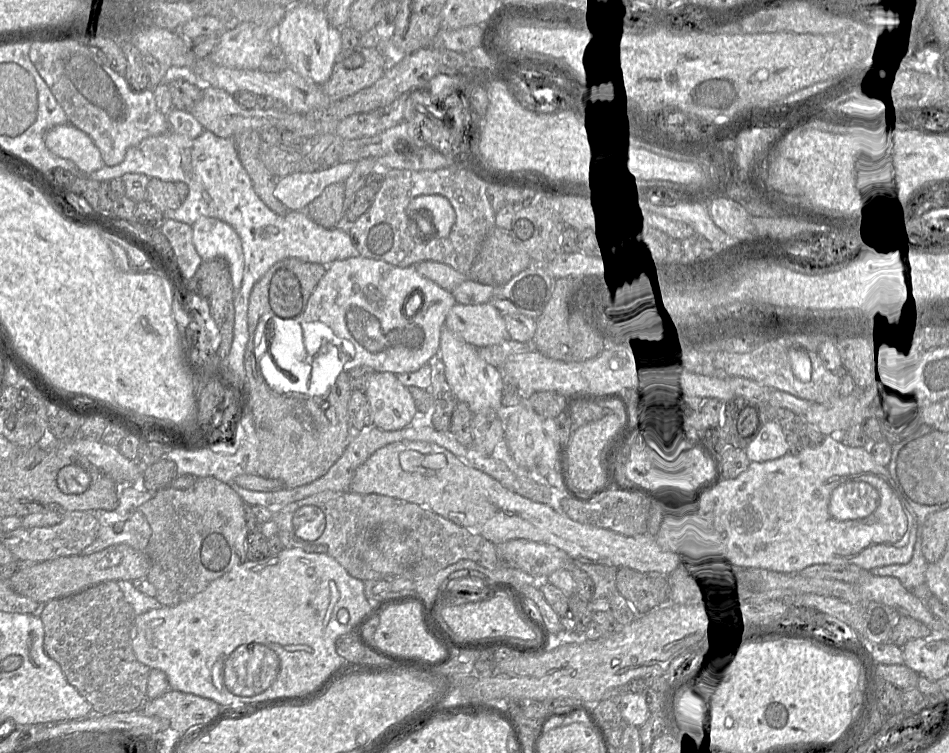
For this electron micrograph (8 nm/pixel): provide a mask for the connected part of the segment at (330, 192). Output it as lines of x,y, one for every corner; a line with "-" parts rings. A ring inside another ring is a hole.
345,183
327,186
319,197
306,208
306,213
318,225
333,229
343,225

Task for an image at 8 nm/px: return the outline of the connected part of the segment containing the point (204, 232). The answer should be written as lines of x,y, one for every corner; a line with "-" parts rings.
201,217
193,225
193,243
203,261
223,255
230,263
234,297
241,288
244,254
239,235
229,224
211,217

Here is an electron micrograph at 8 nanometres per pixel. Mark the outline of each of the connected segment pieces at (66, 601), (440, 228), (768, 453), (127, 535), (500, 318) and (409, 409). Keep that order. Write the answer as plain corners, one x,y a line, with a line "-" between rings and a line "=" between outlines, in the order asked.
105,581
99,584
96,584
94,586
88,587
76,594
73,594
71,596
67,596
67,597
62,597
62,598
57,598
57,599
53,599
50,600
46,603
39,603
39,604
44,604
44,608
43,611
40,614
40,618
43,622
44,625
44,631
45,631
45,635
44,635
44,650
46,651
46,653
49,655
50,658
52,658
53,660
55,660
56,662
58,662
58,664
60,665
63,673
65,674
66,679
68,680
68,682
73,685
78,692
92,705
92,708
94,711
98,712
98,713
115,713
115,712
130,712
132,710
136,710
138,709
143,702
148,699
147,698
147,683
148,683
148,678
149,678
149,674
151,671
151,668
149,668
147,665
141,663
137,657
135,656
135,653
133,651
132,648
132,641
134,639
135,636
135,621
136,621
136,613
134,611
134,609
132,608
132,606
125,600
123,592
121,591
120,587
117,584
117,581
=
422,195
413,199
407,207
407,214
413,218
415,213
424,213
433,218
434,236
449,236
456,221
456,213
449,200
441,195
=
767,421
749,442
745,453
750,462
765,462
788,453
784,429
775,421
=
140,484
119,485
119,505
114,510
96,509
91,512
99,522
99,530
94,541
80,553
89,555
116,544
127,544
139,551
145,551
151,537
150,525
140,511
140,506
150,500
156,492
149,492
=
456,303
446,316
445,328
476,348
510,339
504,316
491,303
=
374,372
364,393
370,403
373,425
383,430
408,427
418,411
409,388
393,373

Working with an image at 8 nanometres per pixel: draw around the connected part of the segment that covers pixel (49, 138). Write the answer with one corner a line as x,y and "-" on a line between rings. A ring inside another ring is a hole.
70,123
49,129
45,133
44,142
52,153
72,161
81,175
88,176
105,166
92,139

